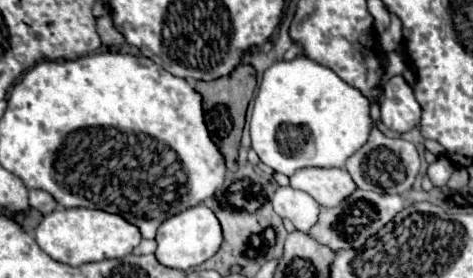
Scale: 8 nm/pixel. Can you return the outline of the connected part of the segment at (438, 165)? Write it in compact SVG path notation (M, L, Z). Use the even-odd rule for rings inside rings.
M439 155L439 157L427 167L427 177L431 179L431 183L433 183L435 187L445 187L447 181L449 181L449 177L451 177L451 173L453 173L453 167L451 167L449 159L443 157L443 155Z

